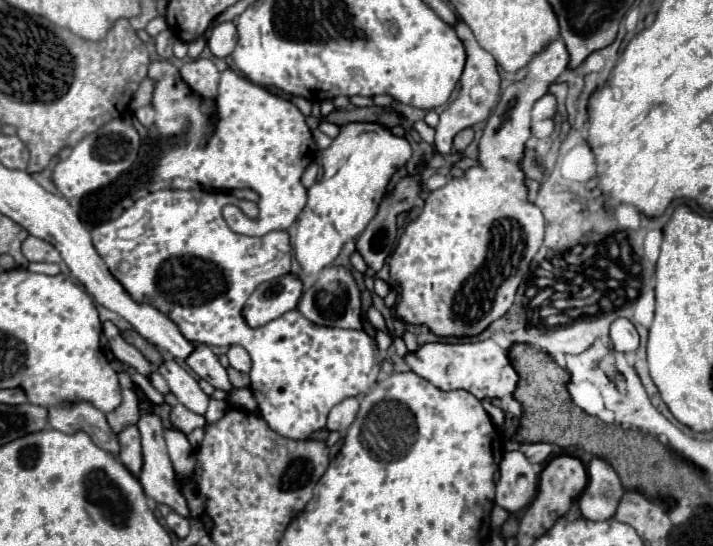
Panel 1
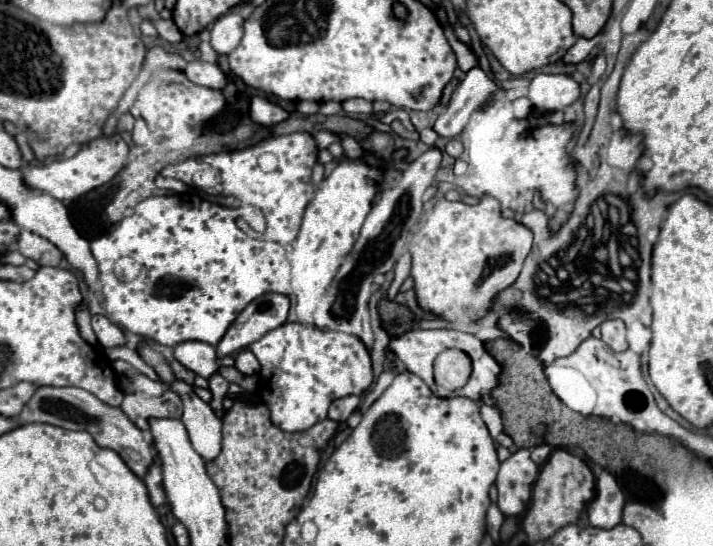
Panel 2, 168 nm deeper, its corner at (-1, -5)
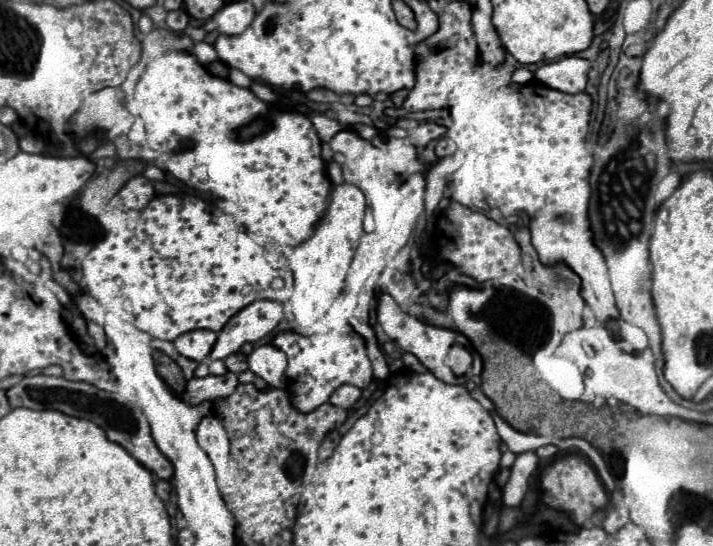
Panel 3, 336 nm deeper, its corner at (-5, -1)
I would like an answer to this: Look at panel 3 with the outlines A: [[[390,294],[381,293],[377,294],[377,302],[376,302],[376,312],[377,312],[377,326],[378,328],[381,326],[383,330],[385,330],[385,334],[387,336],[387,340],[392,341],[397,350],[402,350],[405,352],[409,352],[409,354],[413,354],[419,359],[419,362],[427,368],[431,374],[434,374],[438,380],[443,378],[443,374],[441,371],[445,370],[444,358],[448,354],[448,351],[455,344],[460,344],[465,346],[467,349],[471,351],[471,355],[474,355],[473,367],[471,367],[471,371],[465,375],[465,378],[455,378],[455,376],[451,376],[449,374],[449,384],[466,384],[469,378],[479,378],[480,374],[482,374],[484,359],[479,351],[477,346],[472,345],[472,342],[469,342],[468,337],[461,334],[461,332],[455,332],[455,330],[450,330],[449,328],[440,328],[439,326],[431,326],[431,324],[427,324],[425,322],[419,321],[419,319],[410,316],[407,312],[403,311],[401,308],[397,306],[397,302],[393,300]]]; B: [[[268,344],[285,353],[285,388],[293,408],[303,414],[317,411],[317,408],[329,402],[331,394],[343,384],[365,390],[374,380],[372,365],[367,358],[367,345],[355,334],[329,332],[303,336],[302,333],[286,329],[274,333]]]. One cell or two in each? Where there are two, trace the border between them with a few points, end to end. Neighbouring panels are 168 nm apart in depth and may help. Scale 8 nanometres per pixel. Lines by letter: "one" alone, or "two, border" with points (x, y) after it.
A: one
B: one

